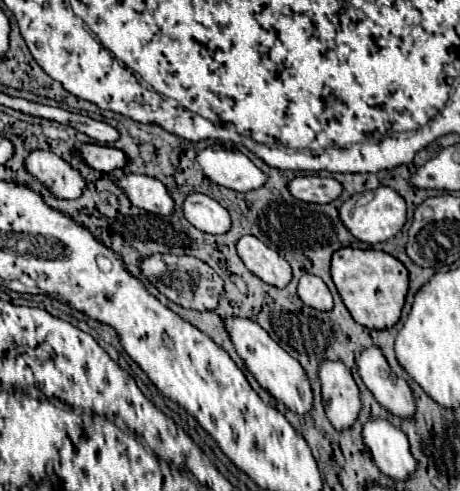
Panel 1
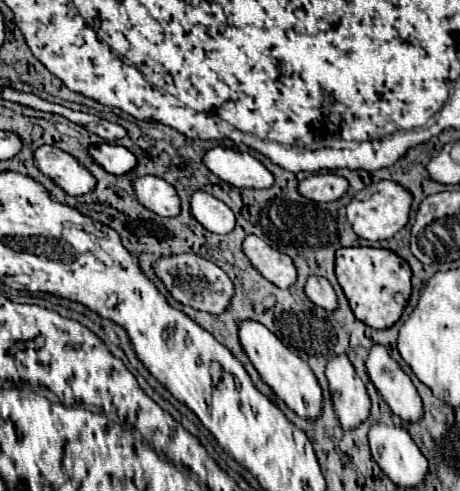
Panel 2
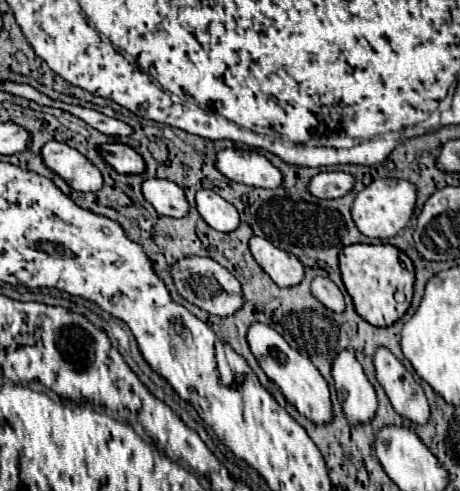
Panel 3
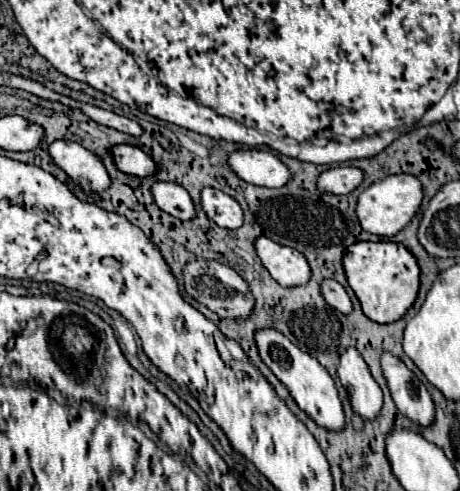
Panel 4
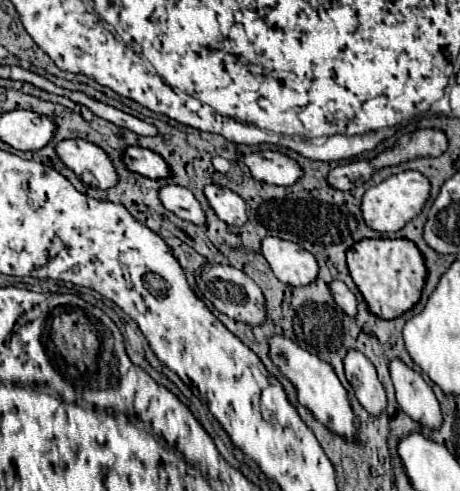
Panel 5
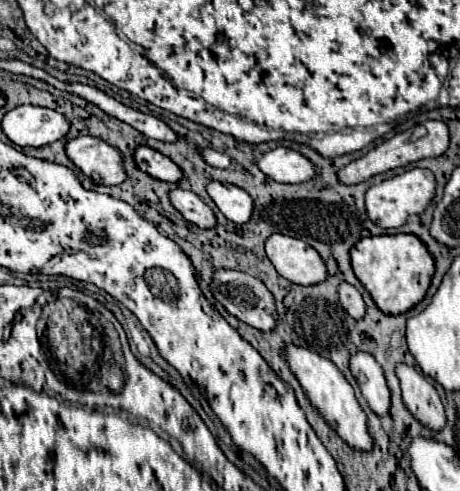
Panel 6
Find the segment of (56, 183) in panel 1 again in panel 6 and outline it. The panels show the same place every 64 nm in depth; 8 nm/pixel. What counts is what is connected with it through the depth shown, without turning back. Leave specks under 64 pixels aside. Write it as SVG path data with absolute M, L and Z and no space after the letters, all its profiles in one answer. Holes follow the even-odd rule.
M78 136L66 142L66 156L82 170L84 176L94 178L102 186L122 184L126 174L122 168L120 152L92 136Z

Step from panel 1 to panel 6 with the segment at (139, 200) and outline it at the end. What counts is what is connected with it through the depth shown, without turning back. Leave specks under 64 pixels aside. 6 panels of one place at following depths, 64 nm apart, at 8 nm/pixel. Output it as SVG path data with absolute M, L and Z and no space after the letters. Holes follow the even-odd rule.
M176 188L168 194L170 204L192 224L196 224L198 228L212 228L216 224L216 218L212 214L212 210L190 190L182 190Z

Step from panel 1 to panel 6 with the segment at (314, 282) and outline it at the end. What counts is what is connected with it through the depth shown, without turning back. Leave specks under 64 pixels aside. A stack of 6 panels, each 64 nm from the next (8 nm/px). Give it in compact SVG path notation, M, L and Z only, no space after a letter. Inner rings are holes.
M348 282L340 284L338 288L338 296L340 296L340 304L344 306L344 310L354 318L354 320L360 320L364 316L364 300L360 296L360 292L350 286Z

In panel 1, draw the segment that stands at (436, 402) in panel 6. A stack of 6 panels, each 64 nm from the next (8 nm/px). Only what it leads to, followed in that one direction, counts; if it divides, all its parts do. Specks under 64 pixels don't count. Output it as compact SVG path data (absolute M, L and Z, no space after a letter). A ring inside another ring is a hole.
M364 348L356 358L356 366L362 382L374 394L380 406L400 418L410 418L414 414L414 398L408 384L402 378L390 374L388 362L380 348Z

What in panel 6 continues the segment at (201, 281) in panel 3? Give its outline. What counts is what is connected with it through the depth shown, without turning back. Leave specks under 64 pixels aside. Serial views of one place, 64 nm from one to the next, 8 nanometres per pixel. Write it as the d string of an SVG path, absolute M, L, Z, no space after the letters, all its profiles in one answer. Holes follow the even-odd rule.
M214 270L210 288L214 288L214 300L222 304L232 316L238 320L258 328L258 330L272 330L276 324L276 306L274 296L258 278L248 278L246 272L240 270Z

